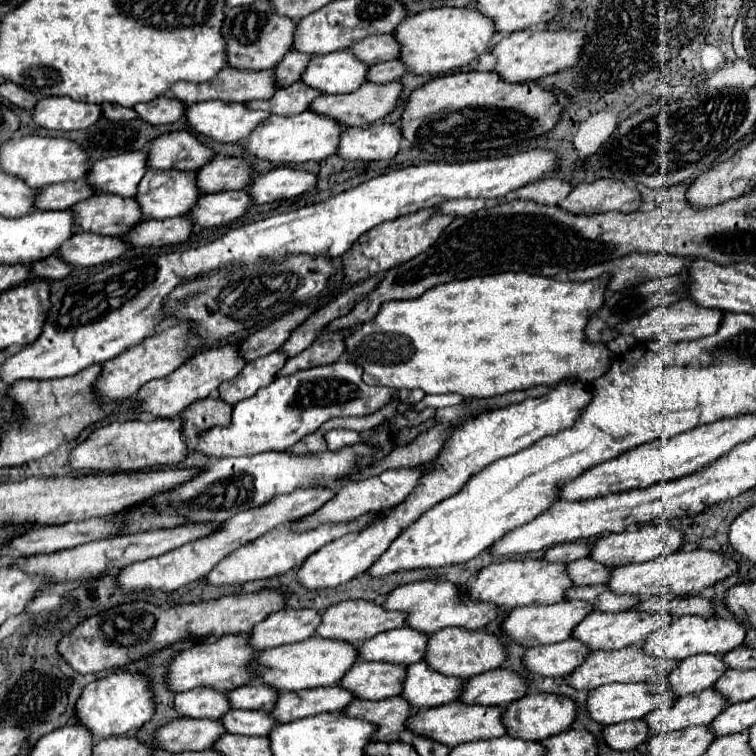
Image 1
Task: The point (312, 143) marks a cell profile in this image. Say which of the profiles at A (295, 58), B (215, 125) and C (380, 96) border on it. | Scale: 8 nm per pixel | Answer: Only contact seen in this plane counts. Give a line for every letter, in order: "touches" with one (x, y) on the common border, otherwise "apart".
A: apart
B: touches (256, 127)
C: touches (329, 115)

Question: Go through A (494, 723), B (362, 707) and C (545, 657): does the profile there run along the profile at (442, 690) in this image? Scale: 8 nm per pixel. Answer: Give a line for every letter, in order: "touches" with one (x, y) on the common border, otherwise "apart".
A: touches (437, 705)
B: touches (408, 701)
C: apart

